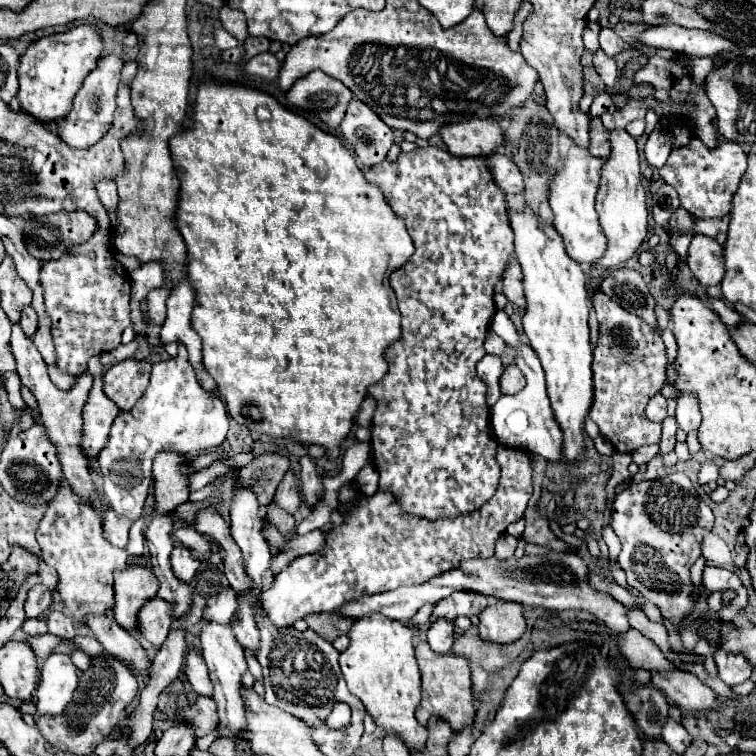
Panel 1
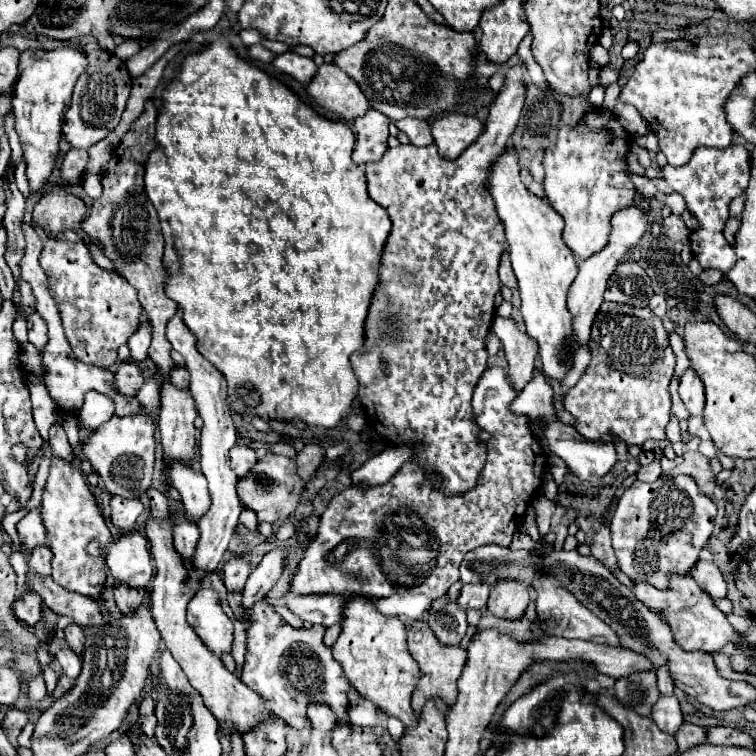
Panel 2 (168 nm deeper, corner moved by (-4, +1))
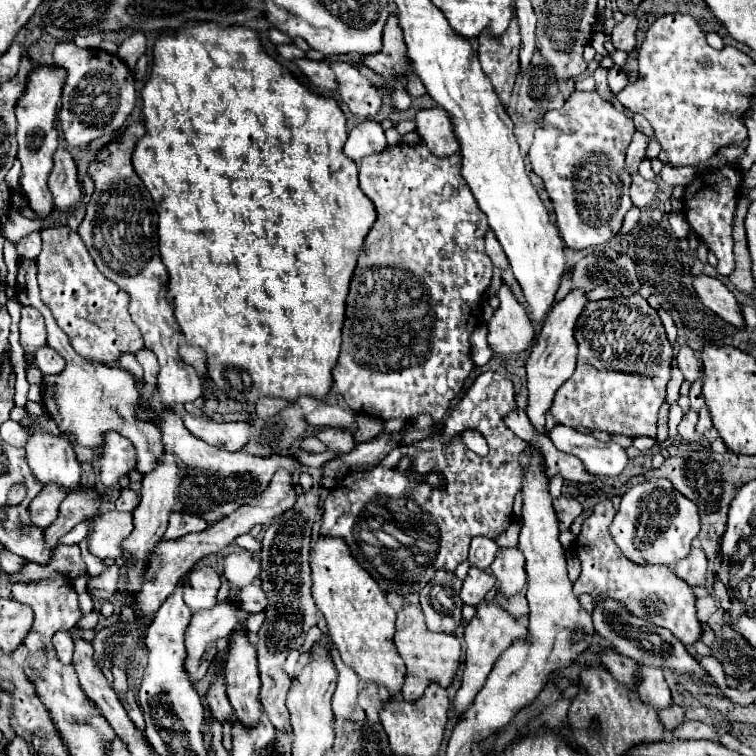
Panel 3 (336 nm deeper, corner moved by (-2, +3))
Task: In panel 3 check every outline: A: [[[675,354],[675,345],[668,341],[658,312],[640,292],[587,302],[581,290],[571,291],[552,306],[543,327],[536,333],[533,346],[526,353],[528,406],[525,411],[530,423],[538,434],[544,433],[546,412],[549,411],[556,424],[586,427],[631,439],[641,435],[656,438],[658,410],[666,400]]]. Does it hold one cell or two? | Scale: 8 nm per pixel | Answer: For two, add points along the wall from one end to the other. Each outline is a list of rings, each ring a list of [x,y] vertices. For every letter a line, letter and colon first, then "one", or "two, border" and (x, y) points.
A: two, border (587, 302), (574, 323), (573, 339), (577, 349), (574, 370), (555, 391), (549, 410)

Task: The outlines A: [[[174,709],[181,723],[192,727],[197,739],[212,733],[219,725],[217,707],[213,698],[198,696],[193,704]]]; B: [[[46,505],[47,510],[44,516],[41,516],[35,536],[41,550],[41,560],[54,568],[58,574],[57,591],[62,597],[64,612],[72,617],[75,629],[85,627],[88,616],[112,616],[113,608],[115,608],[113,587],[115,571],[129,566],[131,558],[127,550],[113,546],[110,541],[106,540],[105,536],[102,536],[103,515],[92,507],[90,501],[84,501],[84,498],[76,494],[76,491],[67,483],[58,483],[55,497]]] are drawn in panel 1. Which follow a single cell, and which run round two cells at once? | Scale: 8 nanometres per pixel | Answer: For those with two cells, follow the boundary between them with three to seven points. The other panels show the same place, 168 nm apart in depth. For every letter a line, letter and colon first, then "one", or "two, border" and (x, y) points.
A: one
B: one

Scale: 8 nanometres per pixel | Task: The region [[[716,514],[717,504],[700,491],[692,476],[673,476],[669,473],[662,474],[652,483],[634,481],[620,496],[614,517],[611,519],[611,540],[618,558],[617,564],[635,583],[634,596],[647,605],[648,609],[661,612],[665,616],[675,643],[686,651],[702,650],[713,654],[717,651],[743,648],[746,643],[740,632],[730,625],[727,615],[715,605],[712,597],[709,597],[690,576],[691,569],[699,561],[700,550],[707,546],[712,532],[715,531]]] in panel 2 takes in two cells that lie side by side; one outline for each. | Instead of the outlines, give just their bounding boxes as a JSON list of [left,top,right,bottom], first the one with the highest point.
[[611,474,717,590],[633,574,746,654]]

